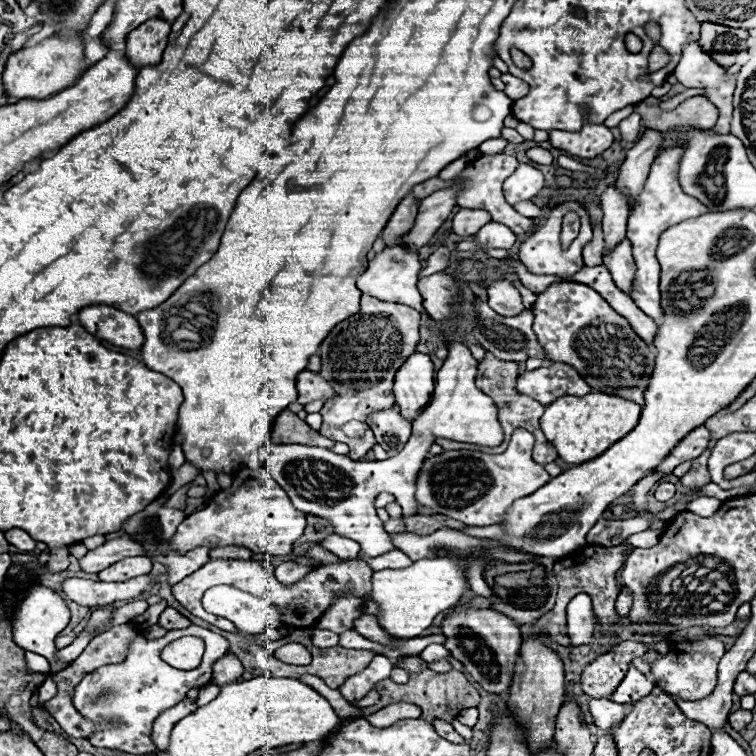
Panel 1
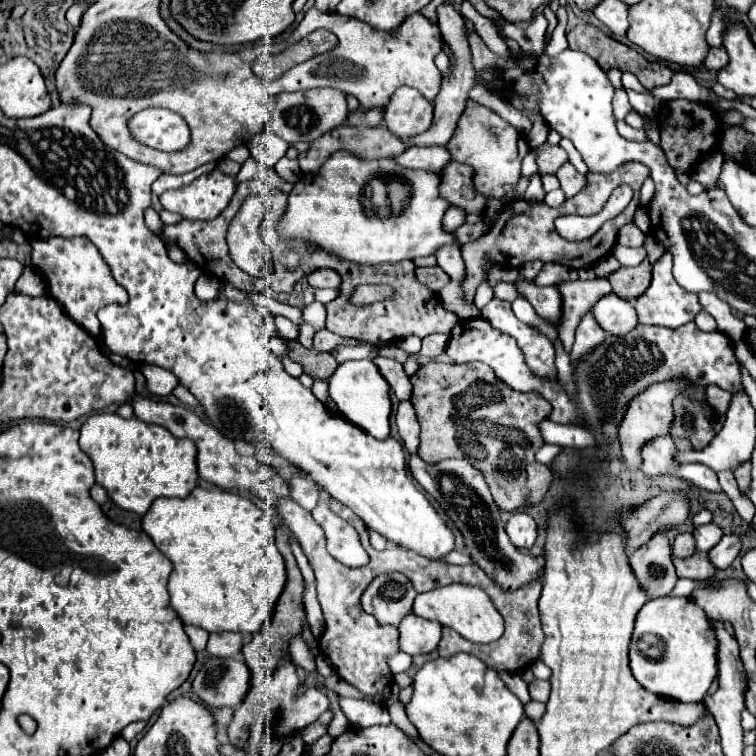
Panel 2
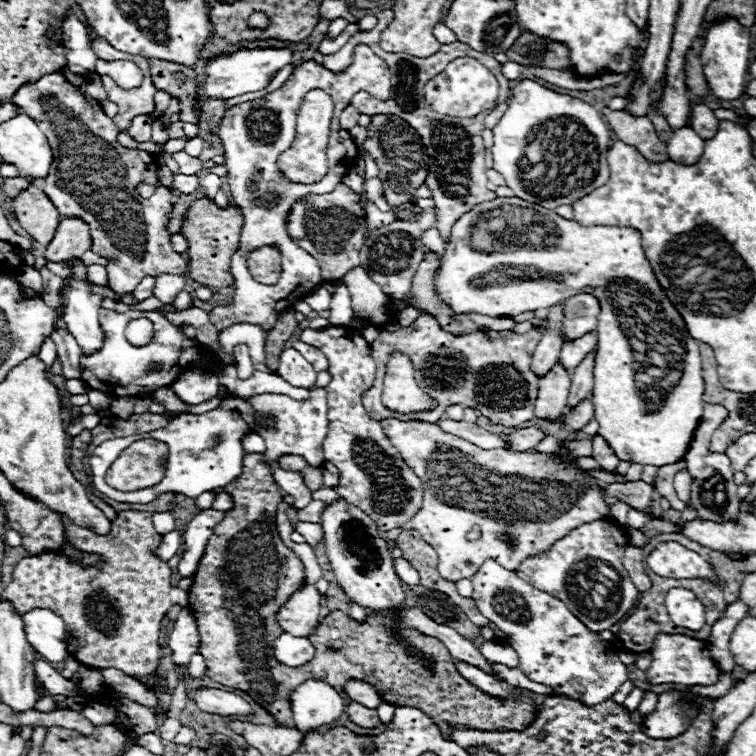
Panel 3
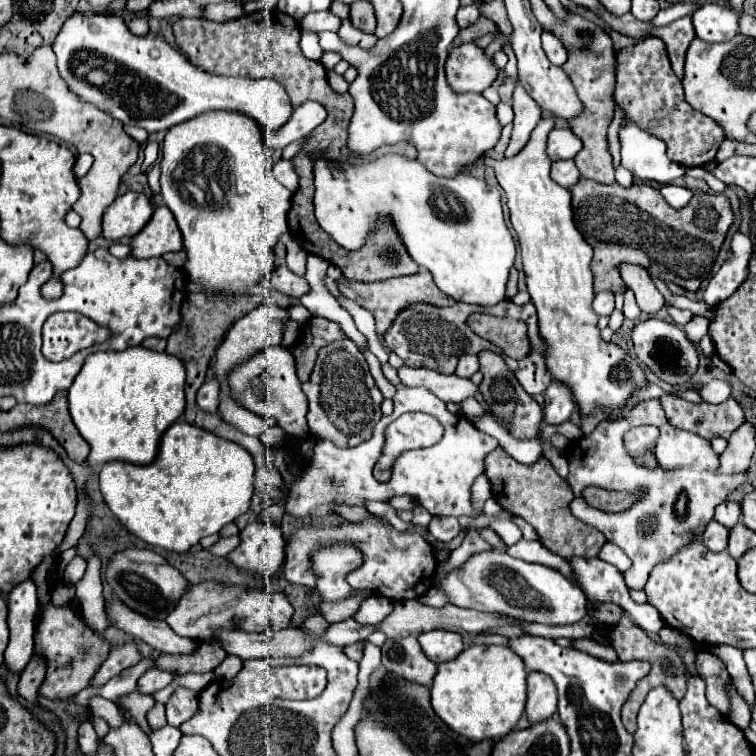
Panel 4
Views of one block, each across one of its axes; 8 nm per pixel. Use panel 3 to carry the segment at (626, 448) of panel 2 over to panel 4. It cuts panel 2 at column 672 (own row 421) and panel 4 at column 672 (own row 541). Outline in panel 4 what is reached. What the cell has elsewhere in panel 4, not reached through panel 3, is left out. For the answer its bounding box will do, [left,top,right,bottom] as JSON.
[566,398,748,590]

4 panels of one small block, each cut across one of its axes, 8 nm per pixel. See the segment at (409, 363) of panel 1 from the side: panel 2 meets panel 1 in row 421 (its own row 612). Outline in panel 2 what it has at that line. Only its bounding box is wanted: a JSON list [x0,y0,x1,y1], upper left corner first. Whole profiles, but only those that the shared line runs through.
[398,612,442,656]

